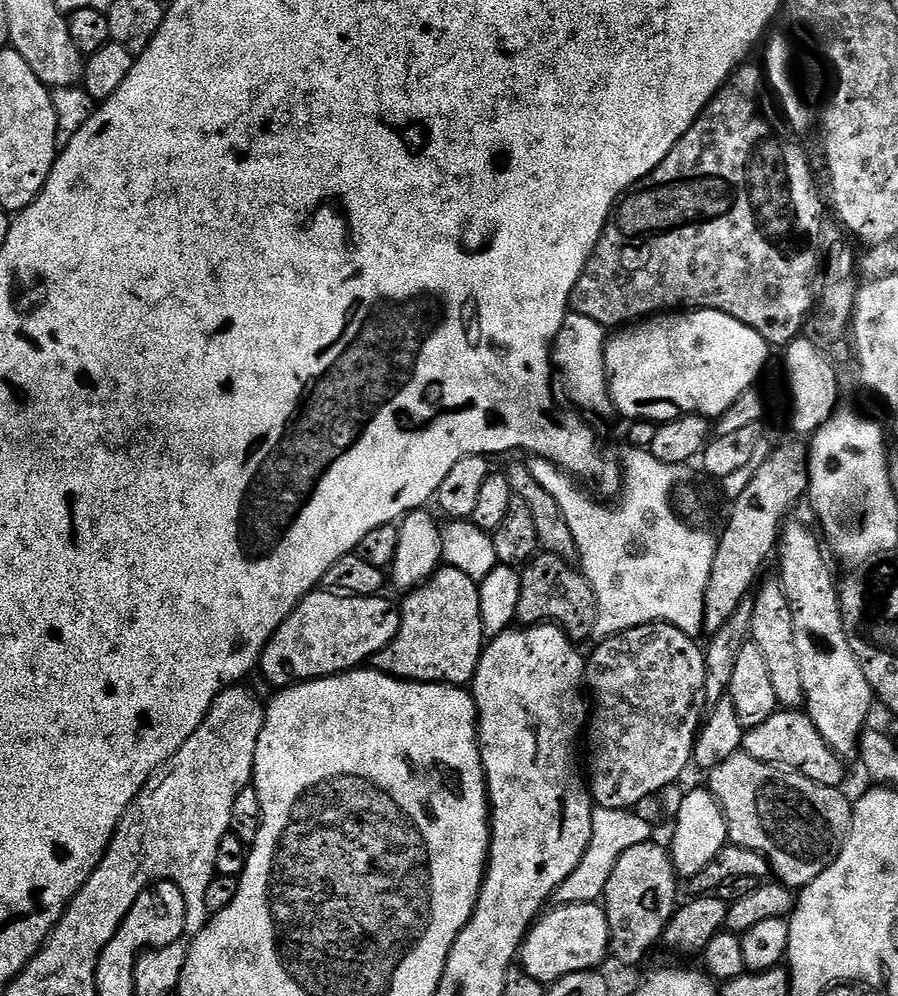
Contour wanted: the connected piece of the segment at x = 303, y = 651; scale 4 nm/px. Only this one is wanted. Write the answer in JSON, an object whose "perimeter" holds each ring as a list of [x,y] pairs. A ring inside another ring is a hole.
{"perimeter":[[[313,590],[308,593],[307,596],[301,600],[300,605],[296,607],[295,610],[284,619],[282,626],[278,626],[278,630],[270,638],[270,642],[264,647],[264,653],[260,655],[260,662],[258,665],[259,675],[264,675],[270,683],[273,684],[273,689],[283,690],[286,688],[291,688],[294,684],[302,684],[305,680],[323,680],[326,676],[339,676],[345,672],[351,672],[353,670],[359,669],[360,664],[363,662],[371,661],[372,657],[379,654],[381,650],[386,647],[386,645],[392,643],[392,640],[398,634],[400,629],[400,614],[401,609],[396,608],[391,604],[390,601],[384,600],[383,595],[379,596],[341,596],[339,592],[330,592],[327,590]]]}

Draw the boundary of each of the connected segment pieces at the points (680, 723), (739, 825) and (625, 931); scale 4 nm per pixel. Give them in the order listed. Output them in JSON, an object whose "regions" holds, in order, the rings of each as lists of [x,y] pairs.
{"regions":[[[[657,622],[655,624],[639,624],[637,628],[628,628],[624,632],[619,632],[616,636],[609,636],[599,641],[600,645],[592,652],[592,657],[589,655],[586,660],[586,688],[590,693],[590,719],[586,725],[586,740],[588,736],[588,768],[586,764],[586,780],[590,785],[590,791],[592,794],[595,805],[604,809],[633,809],[637,804],[641,804],[648,796],[656,796],[663,793],[665,788],[673,787],[677,783],[676,779],[687,770],[688,766],[693,763],[693,752],[695,750],[697,737],[700,734],[702,721],[706,716],[706,701],[704,699],[704,687],[706,686],[706,666],[704,665],[704,654],[701,645],[696,645],[697,641],[686,635],[682,629],[675,628],[673,624],[667,622]]],[[[743,750],[726,758],[707,776],[706,787],[724,811],[729,841],[766,857],[771,875],[788,888],[803,890],[844,849],[853,801],[847,800],[840,788],[827,788],[779,764],[758,762]]],[[[657,842],[633,846],[618,858],[610,873],[610,882],[602,897],[602,907],[608,919],[611,959],[632,968],[648,956],[648,951],[664,939],[664,931],[678,909],[676,880],[678,873],[672,864],[672,854],[667,847]]]]}

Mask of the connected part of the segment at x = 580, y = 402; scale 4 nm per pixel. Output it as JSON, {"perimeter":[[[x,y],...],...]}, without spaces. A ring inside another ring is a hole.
{"perimeter":[[[572,312],[565,316],[562,330],[557,334],[552,349],[552,363],[559,379],[561,376],[565,386],[568,387],[568,396],[573,400],[571,403],[577,409],[585,413],[593,412],[596,416],[604,416],[607,412],[613,411],[608,370],[604,367],[605,343],[604,327],[594,322],[594,318],[586,318],[582,314]]]}

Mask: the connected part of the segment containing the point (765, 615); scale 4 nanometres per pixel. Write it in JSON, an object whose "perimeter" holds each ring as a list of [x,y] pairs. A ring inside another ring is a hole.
{"perimeter":[[[779,579],[766,580],[754,592],[750,640],[758,646],[758,650],[762,650],[762,658],[770,670],[770,686],[774,686],[777,705],[796,710],[804,704],[804,691],[802,670],[798,670],[798,646],[794,646],[794,614]]]}

